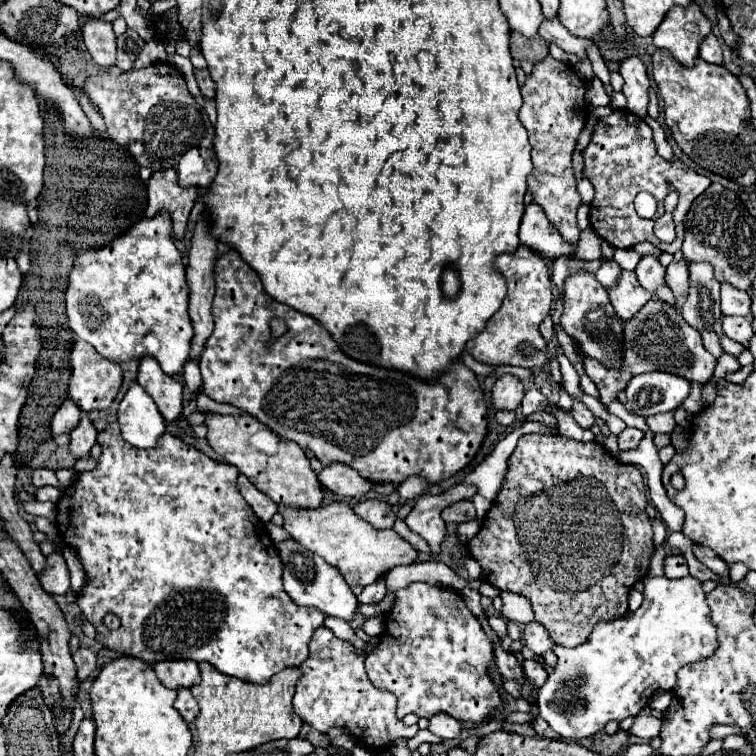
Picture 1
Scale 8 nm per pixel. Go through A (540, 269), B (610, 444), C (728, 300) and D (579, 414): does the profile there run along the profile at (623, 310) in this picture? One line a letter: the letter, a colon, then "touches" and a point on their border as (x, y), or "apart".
A: apart
B: apart
C: apart
D: apart

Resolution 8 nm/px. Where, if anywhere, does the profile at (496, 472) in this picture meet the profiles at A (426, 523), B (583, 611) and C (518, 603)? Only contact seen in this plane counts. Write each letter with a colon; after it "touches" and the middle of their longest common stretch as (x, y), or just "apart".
A: touches (472, 484)
B: touches (513, 451)
C: apart

